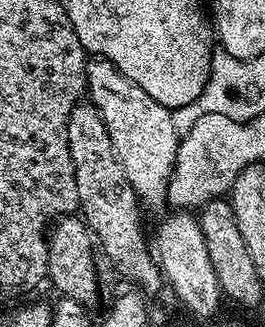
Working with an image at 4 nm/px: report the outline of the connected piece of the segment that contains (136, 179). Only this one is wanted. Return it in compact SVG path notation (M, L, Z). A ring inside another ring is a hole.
M100 57L90 58L85 64L85 90L88 102L92 103L99 117L103 117L103 125L107 125L107 133L111 136L111 149L115 149L115 157L119 165L123 165L123 173L133 187L138 200L145 204L155 202L160 195L162 198L169 186L179 142L179 136L173 124L173 111L159 105L159 101L143 93L143 89L139 89L135 81L123 77L123 73L119 73L114 63Z

